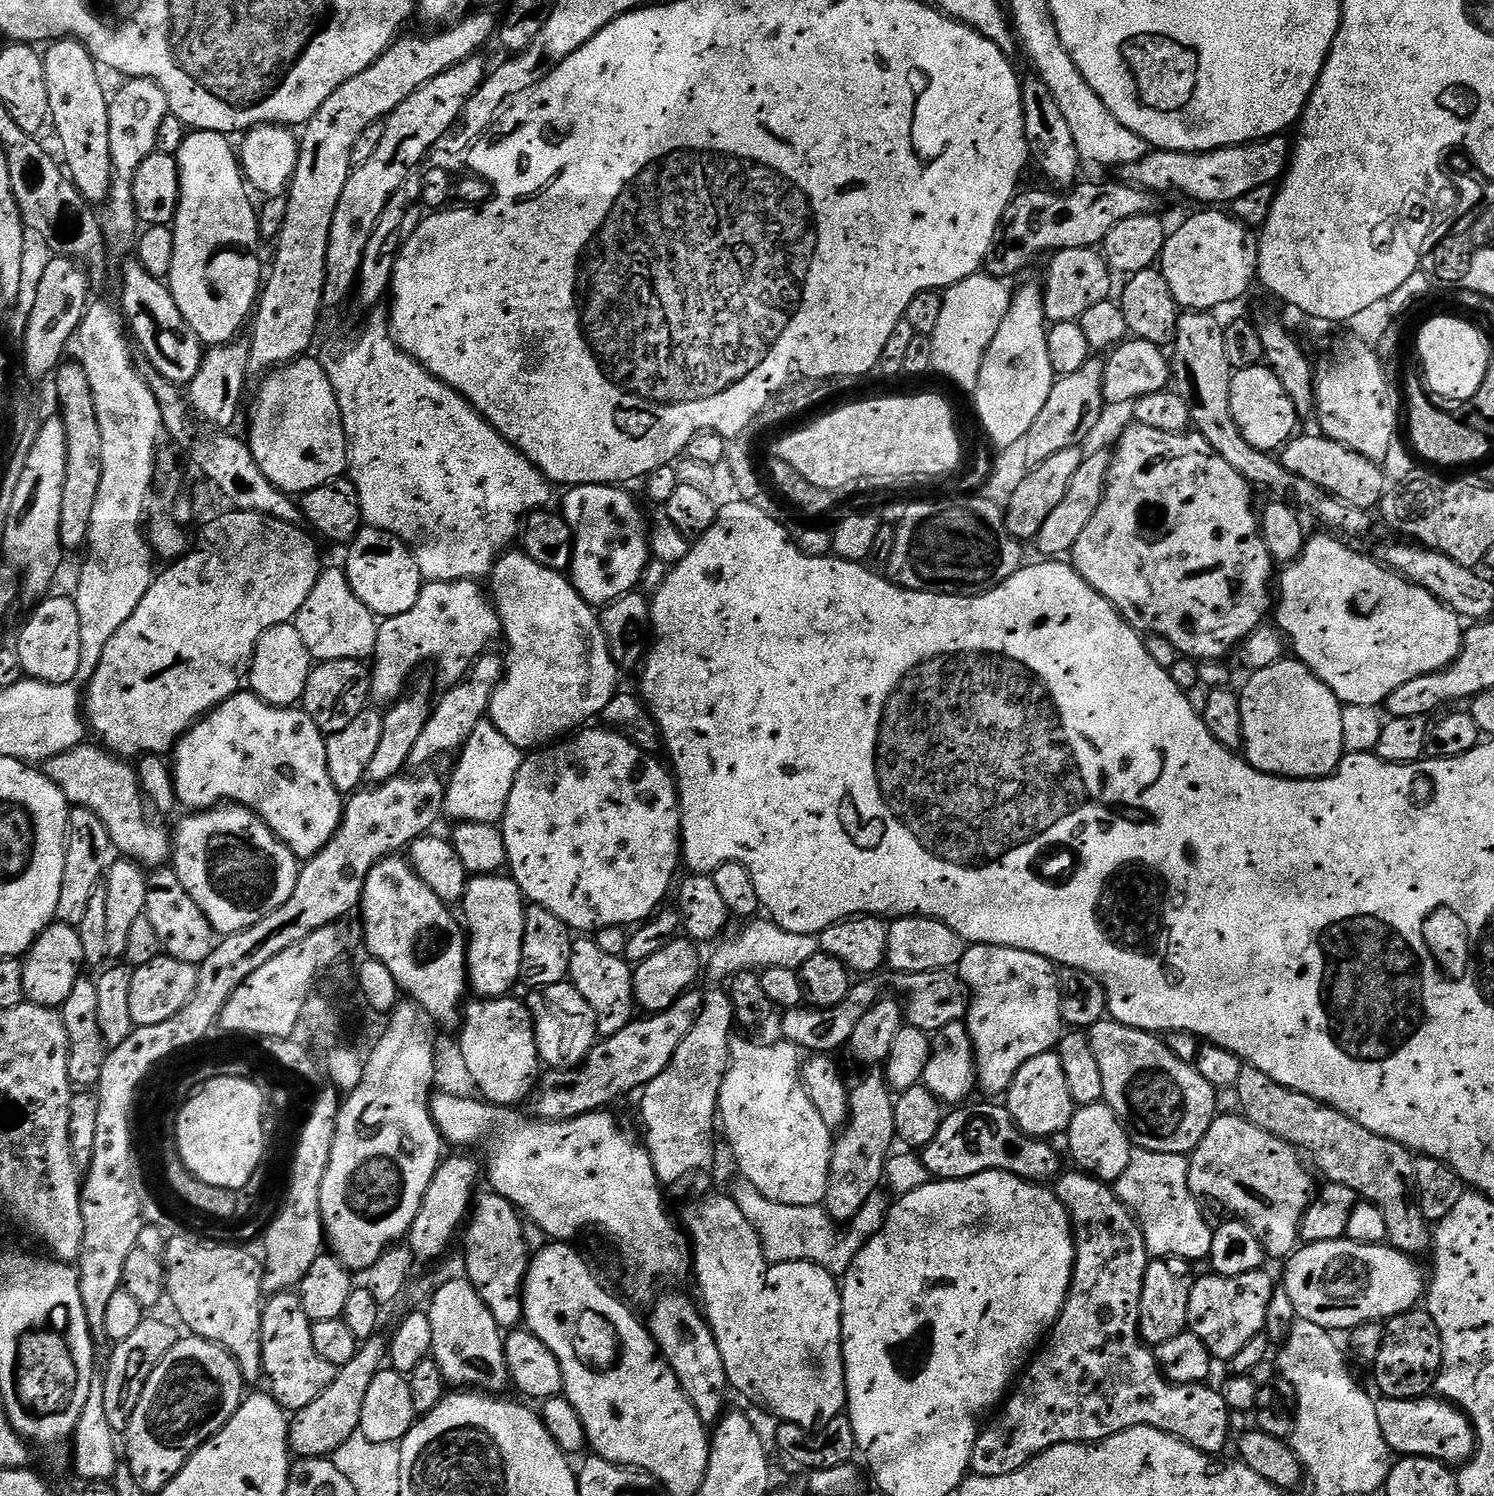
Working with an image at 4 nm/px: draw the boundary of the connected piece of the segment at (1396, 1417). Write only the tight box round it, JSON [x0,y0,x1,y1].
[1376,1396,1477,1466]

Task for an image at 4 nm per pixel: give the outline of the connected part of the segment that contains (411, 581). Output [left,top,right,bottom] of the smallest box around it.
[346,526,422,618]

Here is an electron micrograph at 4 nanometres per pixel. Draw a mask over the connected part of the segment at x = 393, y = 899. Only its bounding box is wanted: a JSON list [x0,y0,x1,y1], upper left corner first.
[358,855,468,1030]

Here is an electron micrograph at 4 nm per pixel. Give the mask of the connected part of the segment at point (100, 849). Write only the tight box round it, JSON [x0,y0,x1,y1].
[56,807,118,926]

